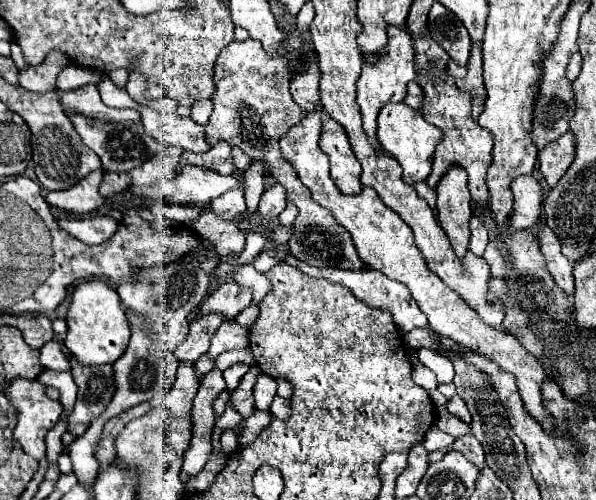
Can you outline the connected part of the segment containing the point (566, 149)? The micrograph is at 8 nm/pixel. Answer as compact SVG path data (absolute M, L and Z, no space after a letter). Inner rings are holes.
M566 132L538 154L540 170L550 188L556 186L556 182L564 176L568 166L574 162L574 154L576 154L576 142L572 138L572 132Z

